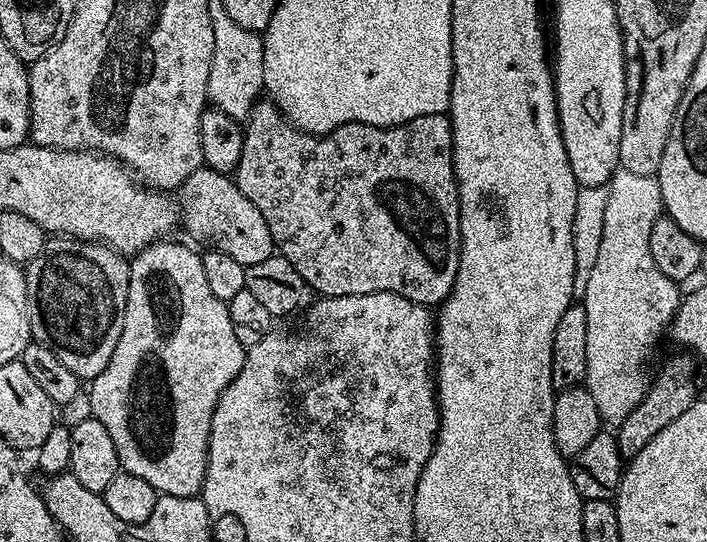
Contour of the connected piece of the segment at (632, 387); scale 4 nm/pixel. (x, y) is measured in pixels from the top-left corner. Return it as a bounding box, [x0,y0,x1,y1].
[582,170,682,422]

